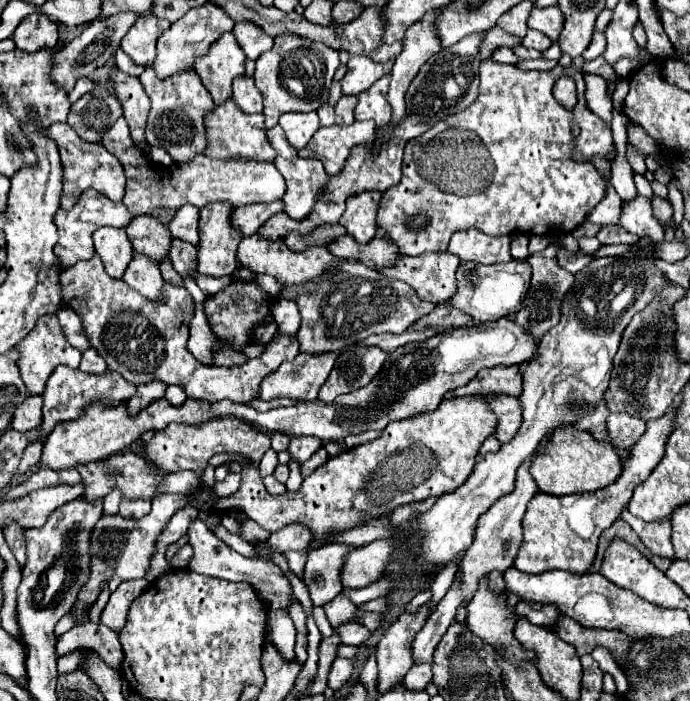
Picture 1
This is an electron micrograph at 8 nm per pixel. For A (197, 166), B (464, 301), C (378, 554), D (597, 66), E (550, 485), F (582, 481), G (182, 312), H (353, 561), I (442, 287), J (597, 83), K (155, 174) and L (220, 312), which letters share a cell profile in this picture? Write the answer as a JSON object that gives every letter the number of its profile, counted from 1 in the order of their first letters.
{"A":1,"B":2,"C":3,"D":4,"E":5,"F":5,"G":6,"H":3,"I":7,"J":8,"K":1,"L":9}

